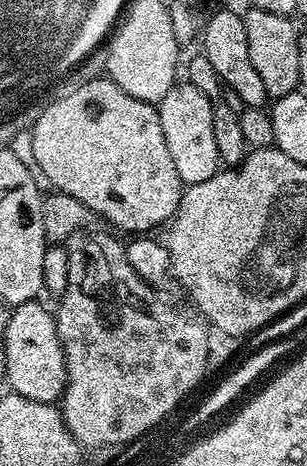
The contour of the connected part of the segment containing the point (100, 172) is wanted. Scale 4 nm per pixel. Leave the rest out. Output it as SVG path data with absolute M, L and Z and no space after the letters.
M108 77L102 79L90 79L83 87L78 87L75 91L70 91L67 95L59 97L55 103L50 103L41 108L39 120L36 121L32 130L32 148L36 155L37 164L41 166L45 175L48 176L54 191L63 191L65 195L76 197L88 209L94 211L95 216L107 219L114 227L119 227L122 231L134 231L130 233L150 233L153 227L165 224L174 218L174 212L178 210L178 204L182 202L184 184L182 178L176 173L176 165L172 165L172 153L168 153L168 145L164 141L164 129L160 129L160 117L155 104L145 103L128 93L124 89L117 87Z

